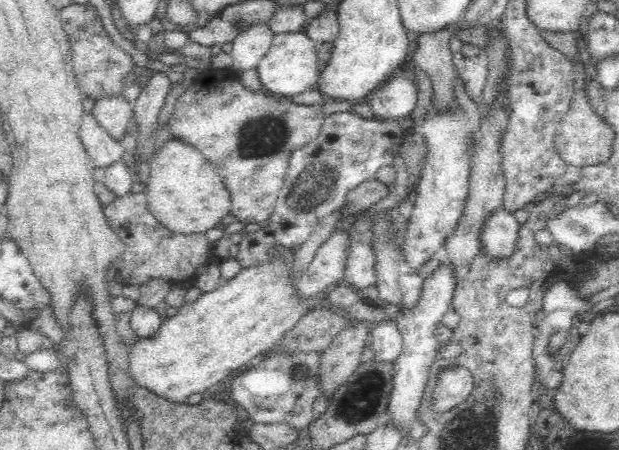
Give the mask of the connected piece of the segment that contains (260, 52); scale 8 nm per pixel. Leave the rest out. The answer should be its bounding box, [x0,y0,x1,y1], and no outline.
[232,21,275,71]

